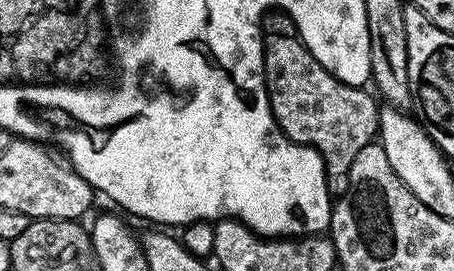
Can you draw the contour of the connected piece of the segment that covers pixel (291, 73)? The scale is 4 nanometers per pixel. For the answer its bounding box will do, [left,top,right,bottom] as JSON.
[263,32,380,195]

